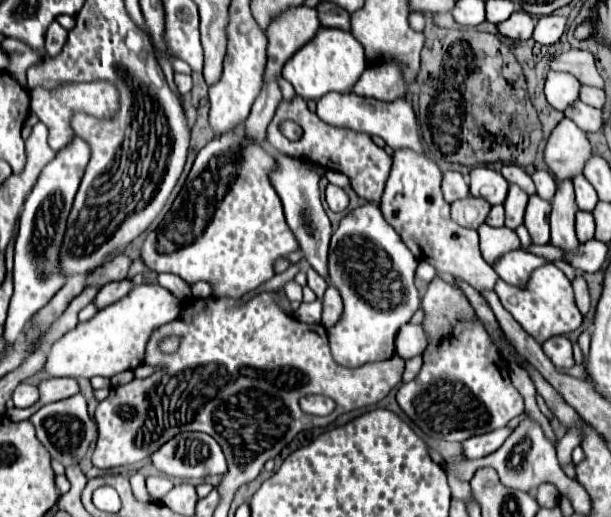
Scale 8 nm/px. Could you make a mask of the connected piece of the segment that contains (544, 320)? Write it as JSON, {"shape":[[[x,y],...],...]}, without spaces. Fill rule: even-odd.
{"shape":[[[546,264],[546,266],[538,268],[532,274],[530,284],[526,288],[514,288],[514,286],[506,284],[504,280],[498,280],[494,292],[498,294],[502,306],[514,316],[514,320],[530,336],[534,336],[540,344],[552,336],[574,332],[582,324],[582,314],[576,306],[572,284],[566,278],[566,274],[562,270],[558,270],[554,264]]]}

